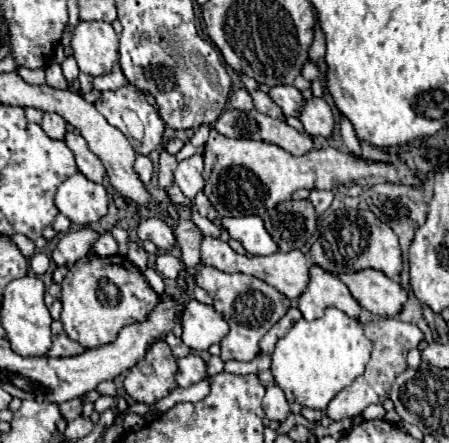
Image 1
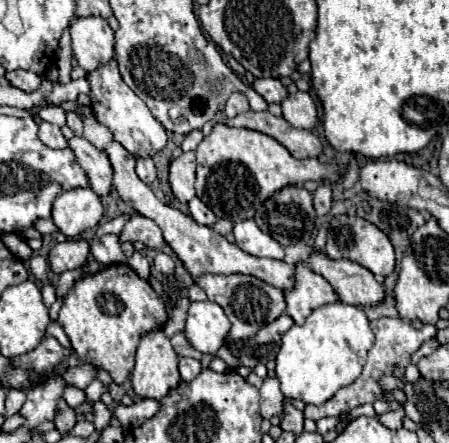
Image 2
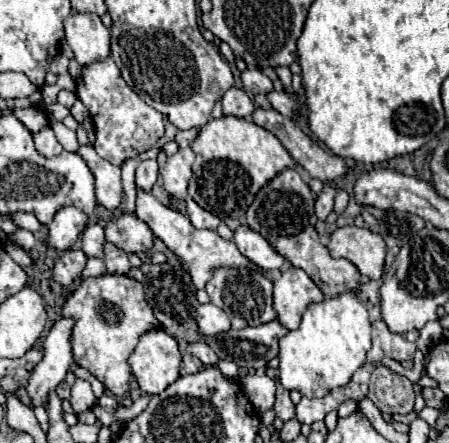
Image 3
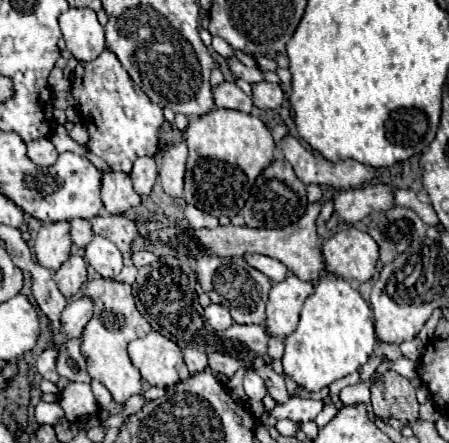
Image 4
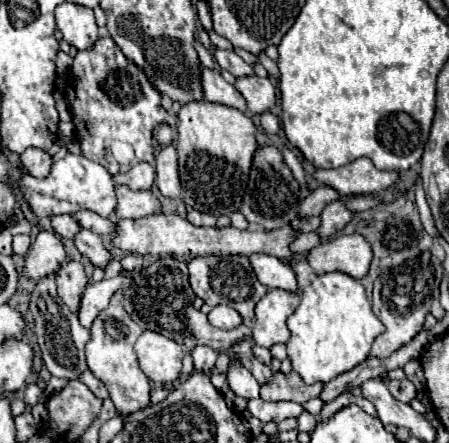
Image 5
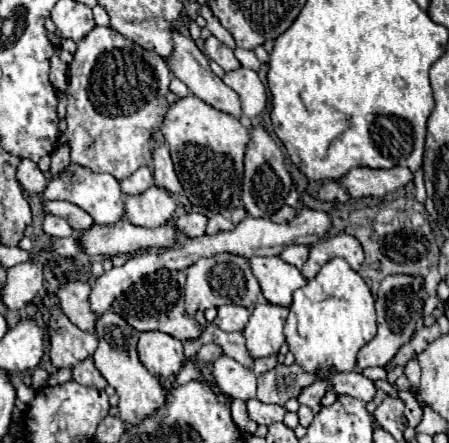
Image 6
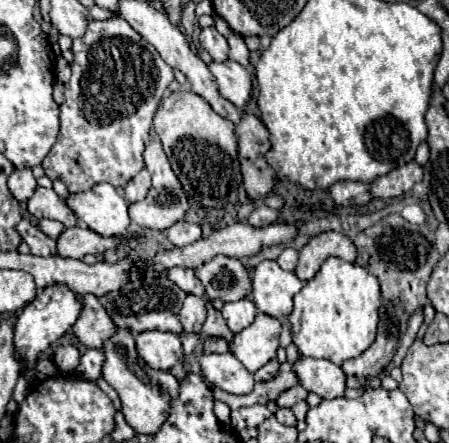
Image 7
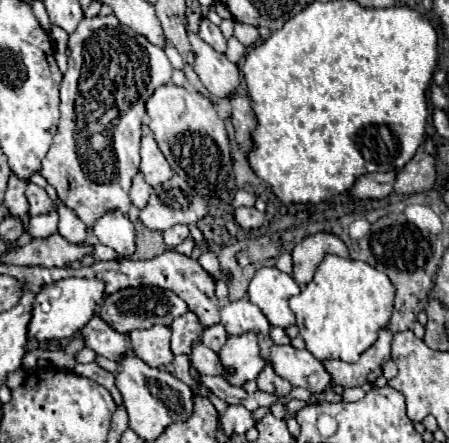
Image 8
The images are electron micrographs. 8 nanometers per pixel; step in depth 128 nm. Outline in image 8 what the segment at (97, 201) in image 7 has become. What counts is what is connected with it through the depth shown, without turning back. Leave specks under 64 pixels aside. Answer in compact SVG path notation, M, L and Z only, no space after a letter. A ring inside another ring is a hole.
M120 210L102 214L90 234L96 236L98 242L112 246L120 258L134 254L134 224Z

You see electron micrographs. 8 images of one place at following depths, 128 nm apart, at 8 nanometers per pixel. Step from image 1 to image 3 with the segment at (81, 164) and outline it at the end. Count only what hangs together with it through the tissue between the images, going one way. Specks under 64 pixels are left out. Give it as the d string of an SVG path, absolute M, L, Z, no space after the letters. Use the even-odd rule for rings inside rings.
M90 144L80 146L78 154L82 156L82 160L88 164L88 168L94 174L94 186L96 186L98 202L108 210L116 210L122 202L122 196L124 196L122 180L120 180L120 168L110 164L104 158L100 158Z

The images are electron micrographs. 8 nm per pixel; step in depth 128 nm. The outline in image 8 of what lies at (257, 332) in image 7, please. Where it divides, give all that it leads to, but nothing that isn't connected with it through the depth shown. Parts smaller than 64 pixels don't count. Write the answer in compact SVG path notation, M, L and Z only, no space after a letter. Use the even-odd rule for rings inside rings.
M254 332L230 336L220 350L220 360L226 368L234 368L234 374L228 376L228 382L234 386L242 386L248 380L256 380L256 376L266 366L266 360L260 354L258 334Z

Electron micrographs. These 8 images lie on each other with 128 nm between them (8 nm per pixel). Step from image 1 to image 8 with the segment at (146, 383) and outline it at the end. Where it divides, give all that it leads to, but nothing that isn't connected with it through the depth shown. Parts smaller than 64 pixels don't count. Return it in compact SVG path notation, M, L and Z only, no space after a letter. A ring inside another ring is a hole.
M160 326L148 330L136 330L130 334L132 350L152 368L168 366L174 360L174 354L170 350L170 334L172 334L170 328Z

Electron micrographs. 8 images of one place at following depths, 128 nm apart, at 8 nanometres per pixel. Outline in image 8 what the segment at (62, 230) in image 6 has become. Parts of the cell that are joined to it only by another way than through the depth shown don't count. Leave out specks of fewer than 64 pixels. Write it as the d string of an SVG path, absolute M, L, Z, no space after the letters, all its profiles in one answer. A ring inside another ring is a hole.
M56 210L50 212L50 214L44 214L44 216L34 216L28 222L28 234L32 238L46 238L46 236L52 236L56 232L58 232L58 214L56 214Z

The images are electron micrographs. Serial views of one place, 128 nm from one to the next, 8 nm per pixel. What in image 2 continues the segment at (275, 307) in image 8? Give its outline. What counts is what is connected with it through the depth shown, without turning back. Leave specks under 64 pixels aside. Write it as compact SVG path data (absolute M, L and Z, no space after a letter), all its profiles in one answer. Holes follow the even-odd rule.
M242 220L234 224L234 236L236 236L238 248L252 256L278 258L278 260L284 258L282 246L270 234L262 232L254 220Z

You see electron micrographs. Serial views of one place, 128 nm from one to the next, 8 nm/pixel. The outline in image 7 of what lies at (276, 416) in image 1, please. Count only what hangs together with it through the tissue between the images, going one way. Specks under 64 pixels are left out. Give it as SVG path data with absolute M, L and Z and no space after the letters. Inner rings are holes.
M230 352L202 354L200 366L206 382L228 394L250 394L254 388L252 374Z

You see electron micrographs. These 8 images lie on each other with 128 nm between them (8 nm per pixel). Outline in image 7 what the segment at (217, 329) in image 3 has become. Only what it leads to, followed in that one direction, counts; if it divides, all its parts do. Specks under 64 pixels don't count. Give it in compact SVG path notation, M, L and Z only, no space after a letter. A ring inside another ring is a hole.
M238 300L238 302L228 302L222 308L222 316L228 322L228 328L232 332L242 332L246 326L252 324L256 316L256 306L250 300Z

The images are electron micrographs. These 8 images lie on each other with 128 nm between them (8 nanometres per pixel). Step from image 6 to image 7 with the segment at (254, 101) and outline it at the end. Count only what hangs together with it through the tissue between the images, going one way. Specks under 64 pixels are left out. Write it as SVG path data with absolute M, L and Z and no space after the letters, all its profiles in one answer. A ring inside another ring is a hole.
M212 62L210 72L218 82L218 90L224 98L228 98L236 108L244 110L252 96L252 76L238 62Z

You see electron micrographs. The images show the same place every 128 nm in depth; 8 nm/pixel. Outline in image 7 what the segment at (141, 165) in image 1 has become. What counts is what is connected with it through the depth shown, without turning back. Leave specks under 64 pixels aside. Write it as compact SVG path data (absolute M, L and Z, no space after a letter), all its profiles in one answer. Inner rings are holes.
M142 168L126 186L124 186L124 198L128 202L138 202L144 200L150 190L150 174L146 168Z

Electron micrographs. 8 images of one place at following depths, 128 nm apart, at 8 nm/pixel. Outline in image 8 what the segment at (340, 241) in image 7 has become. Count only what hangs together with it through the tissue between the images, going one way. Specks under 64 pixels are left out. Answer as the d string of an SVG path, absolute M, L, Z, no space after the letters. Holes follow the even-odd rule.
M318 232L318 234L304 238L292 250L294 280L300 286L308 284L326 254L336 254L340 258L348 258L348 248L336 234L330 234L330 232Z

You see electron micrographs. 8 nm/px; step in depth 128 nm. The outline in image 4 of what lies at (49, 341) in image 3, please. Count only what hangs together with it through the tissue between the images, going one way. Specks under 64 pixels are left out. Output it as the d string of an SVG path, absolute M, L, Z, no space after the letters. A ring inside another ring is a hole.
M80 296L78 300L70 300L60 316L60 330L68 338L80 338L84 324L92 316L92 300ZM54 344L46 346L46 350L36 358L36 370L42 374L44 380L58 382L58 372L56 372L56 358L58 358L58 348Z

